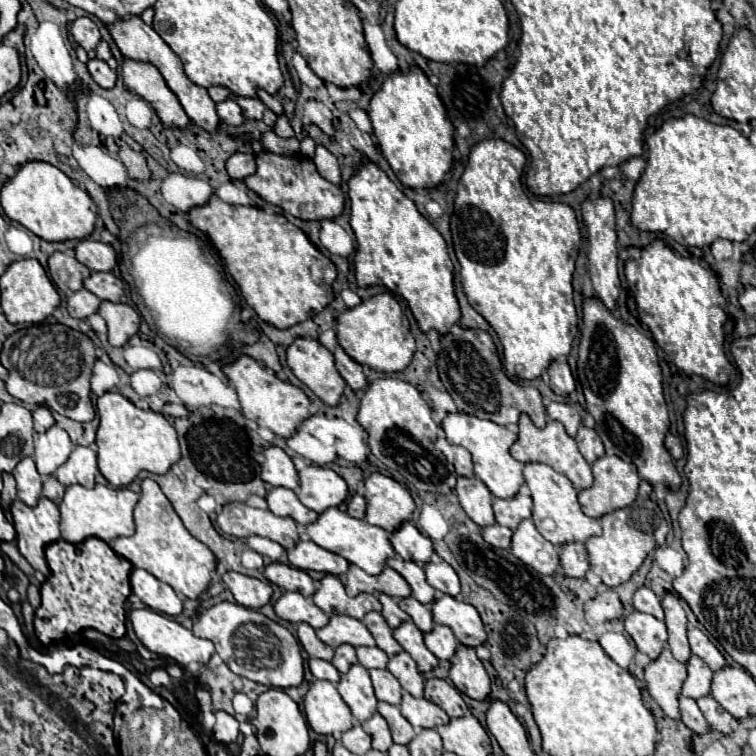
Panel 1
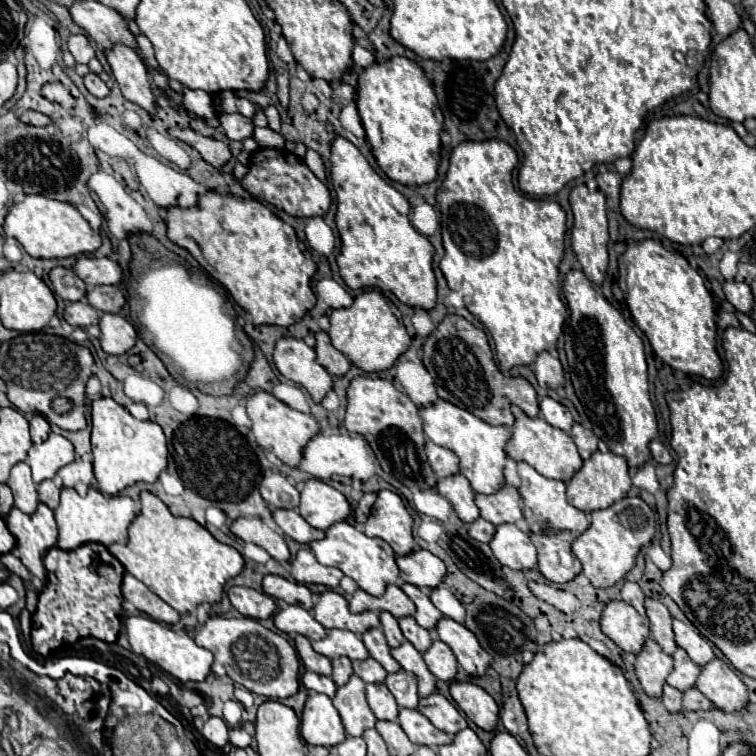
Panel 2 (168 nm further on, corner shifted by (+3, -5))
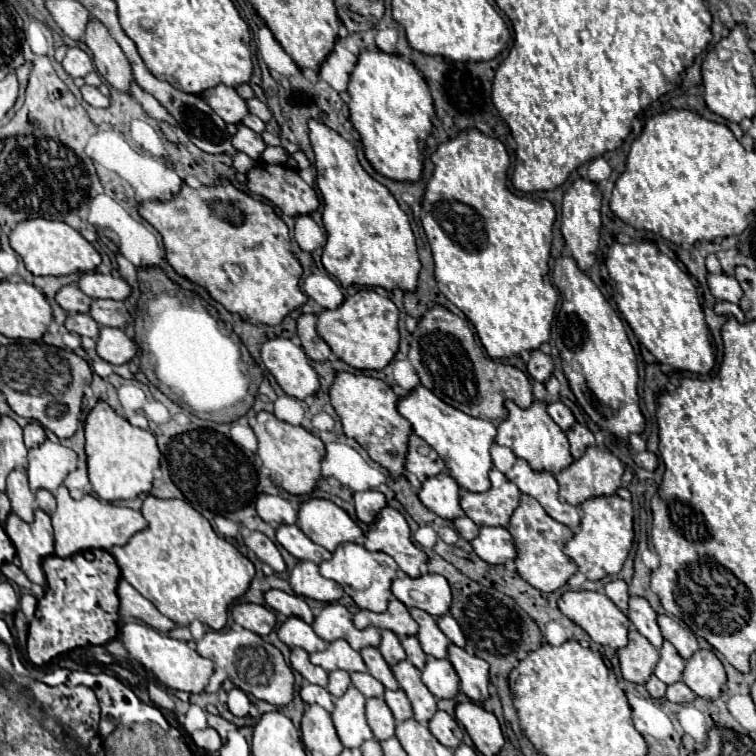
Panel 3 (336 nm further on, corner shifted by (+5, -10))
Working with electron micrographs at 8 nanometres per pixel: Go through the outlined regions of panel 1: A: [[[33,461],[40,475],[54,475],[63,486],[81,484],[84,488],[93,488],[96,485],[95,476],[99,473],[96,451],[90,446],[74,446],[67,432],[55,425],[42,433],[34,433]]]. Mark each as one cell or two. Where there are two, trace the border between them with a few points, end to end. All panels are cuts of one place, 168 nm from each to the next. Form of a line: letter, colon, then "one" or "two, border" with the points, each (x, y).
A: two, border (74, 446), (68, 457), (54, 471), (54, 475)

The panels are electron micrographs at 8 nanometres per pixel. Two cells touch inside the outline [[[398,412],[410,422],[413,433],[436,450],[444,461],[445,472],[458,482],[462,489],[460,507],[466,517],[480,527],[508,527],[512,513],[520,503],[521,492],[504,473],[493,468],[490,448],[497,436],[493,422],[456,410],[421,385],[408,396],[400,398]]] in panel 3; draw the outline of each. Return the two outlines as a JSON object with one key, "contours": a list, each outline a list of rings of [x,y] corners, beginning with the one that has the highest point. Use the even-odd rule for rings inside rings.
{"contours":[[[[418,386],[404,398],[398,401],[398,412],[406,418],[407,422],[412,425],[412,431],[419,438],[430,444],[438,453],[438,456],[444,461],[446,466],[445,472],[454,478],[462,489],[462,492],[481,493],[486,492],[490,488],[491,482],[489,474],[493,470],[492,457],[490,457],[490,448],[495,443],[497,436],[497,427],[490,420],[482,418],[474,418],[468,414],[464,414],[461,410],[456,410],[453,406],[449,406],[441,398],[432,394],[430,390],[424,386]]],[[[496,468],[491,470],[489,478],[491,485],[488,491],[462,492],[460,507],[466,517],[480,527],[508,527],[512,513],[520,503],[521,492]]]]}

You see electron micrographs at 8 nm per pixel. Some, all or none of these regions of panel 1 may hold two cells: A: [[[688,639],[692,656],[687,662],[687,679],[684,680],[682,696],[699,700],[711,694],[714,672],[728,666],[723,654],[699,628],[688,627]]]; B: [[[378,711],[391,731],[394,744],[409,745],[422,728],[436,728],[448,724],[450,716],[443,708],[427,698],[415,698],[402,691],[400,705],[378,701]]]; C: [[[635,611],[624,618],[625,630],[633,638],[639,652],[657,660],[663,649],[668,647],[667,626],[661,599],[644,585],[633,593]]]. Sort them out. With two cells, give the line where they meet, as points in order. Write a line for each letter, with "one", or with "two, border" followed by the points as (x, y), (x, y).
A: two, border (692, 655), (696, 655), (713, 672)
B: two, border (400, 705), (400, 712), (416, 730)
C: two, border (635, 609), (650, 613), (663, 621)

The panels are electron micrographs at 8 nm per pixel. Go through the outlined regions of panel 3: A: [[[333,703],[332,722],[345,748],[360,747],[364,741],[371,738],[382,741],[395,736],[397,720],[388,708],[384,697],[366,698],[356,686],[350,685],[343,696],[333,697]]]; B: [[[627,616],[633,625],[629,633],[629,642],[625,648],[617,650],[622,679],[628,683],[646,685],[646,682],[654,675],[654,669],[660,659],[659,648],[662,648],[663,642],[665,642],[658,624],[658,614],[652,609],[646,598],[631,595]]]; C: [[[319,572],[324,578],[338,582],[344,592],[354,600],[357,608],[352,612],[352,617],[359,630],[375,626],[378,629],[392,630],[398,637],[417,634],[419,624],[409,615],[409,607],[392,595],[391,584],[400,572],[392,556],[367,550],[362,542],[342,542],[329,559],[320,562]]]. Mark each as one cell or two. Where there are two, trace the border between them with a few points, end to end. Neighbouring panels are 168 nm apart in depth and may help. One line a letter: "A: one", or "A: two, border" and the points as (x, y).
A: two, border (367, 698), (364, 704), (364, 713), (367, 724), (375, 737)
B: two, border (632, 628), (637, 629), (658, 648)
C: two, border (392, 596), (383, 611), (357, 608)

